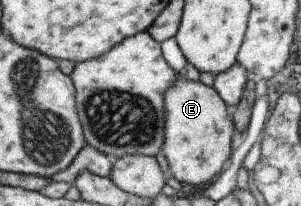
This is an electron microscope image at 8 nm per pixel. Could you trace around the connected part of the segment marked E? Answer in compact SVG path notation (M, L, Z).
M184 71L175 73L175 85L163 94L165 104L165 131L161 152L168 162L168 174L177 182L195 188L213 182L232 154L230 141L235 126L231 110L222 102L218 93L199 81L188 81Z

